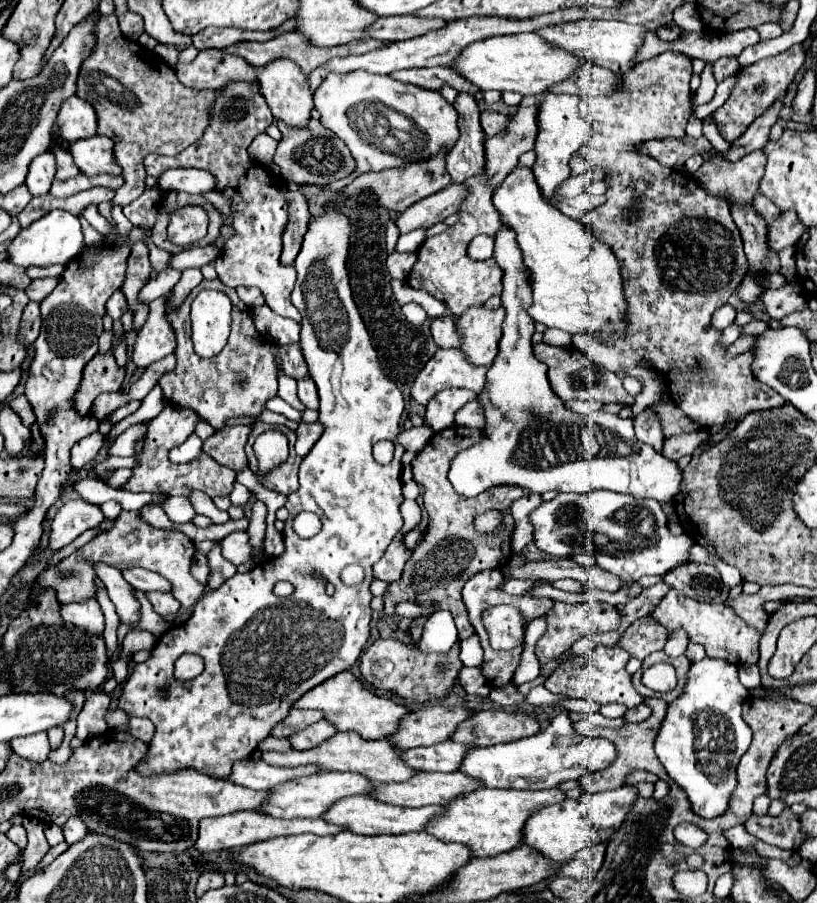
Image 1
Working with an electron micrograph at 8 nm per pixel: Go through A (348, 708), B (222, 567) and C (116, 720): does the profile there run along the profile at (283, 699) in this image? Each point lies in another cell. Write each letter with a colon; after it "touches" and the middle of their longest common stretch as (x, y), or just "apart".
A: touches (319, 684)
B: touches (221, 584)
C: touches (124, 712)

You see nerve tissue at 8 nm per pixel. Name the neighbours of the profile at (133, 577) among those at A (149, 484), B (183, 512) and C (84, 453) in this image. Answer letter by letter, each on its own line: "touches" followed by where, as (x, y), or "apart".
A: apart
B: apart
C: apart

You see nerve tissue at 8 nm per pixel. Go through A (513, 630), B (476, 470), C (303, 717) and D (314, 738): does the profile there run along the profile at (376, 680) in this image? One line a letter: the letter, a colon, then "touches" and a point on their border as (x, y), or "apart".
A: apart
B: apart
C: apart
D: apart

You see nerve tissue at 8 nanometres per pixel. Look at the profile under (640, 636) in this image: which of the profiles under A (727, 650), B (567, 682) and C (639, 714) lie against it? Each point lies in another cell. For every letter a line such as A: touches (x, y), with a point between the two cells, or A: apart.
A: touches (660, 624)
B: touches (624, 650)
C: apart

